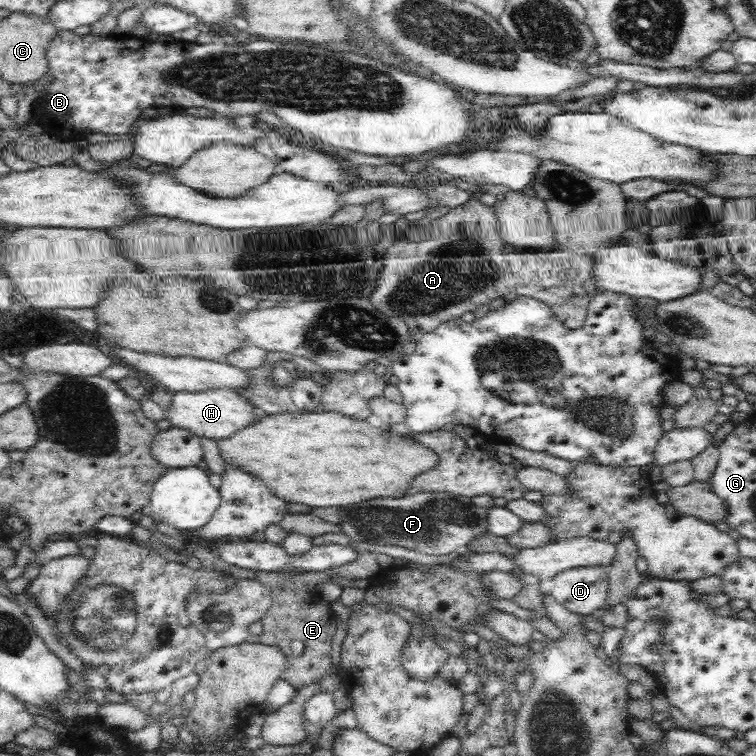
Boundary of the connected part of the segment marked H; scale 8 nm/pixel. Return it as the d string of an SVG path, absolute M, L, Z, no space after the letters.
M230 389L175 392L171 396L170 405L163 411L164 419L168 420L171 427L183 428L200 439L212 438L212 440L230 437L237 430L251 425L252 421L262 418L262 414L259 414L246 398Z

